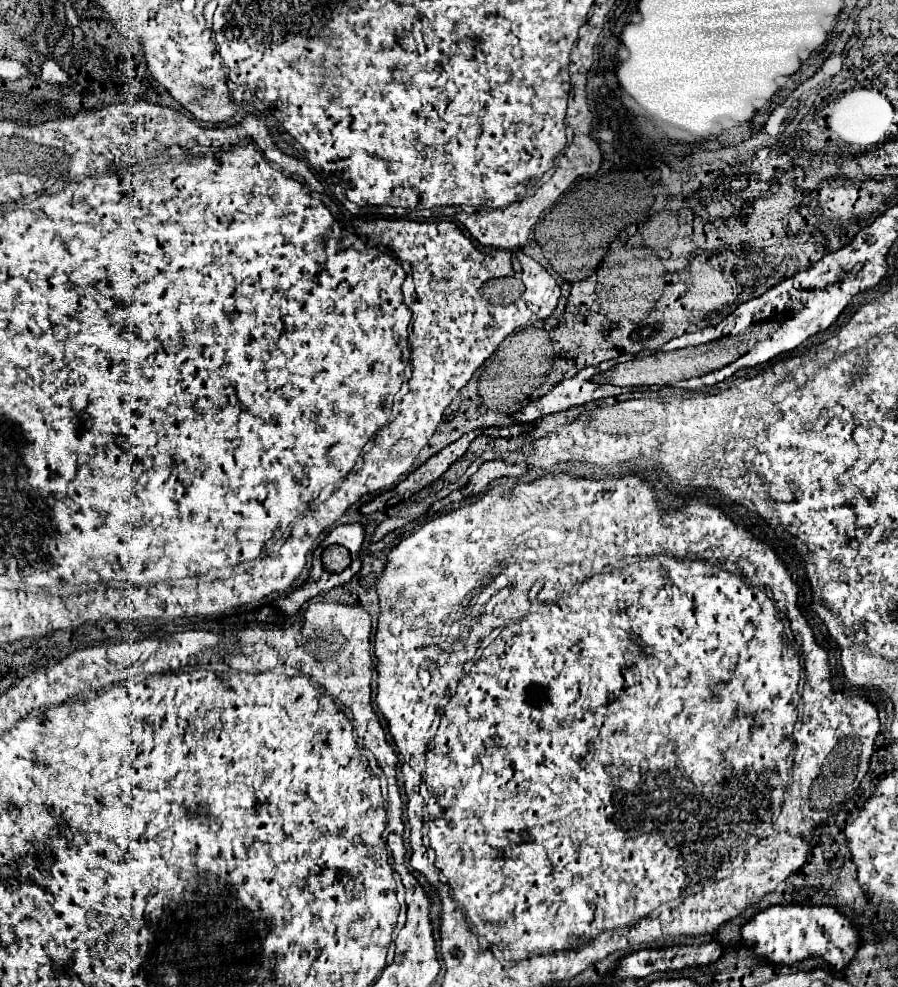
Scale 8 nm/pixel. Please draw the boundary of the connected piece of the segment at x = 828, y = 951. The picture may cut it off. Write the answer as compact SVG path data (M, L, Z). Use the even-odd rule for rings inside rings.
M771 906L759 912L743 928L743 944L775 964L795 964L807 958L821 958L831 968L843 970L861 946L857 926L833 906Z

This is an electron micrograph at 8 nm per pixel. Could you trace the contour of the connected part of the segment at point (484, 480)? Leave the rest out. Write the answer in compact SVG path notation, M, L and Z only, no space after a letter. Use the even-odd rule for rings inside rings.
M487 460L481 464L481 468L471 476L471 482L475 486L475 492L481 492L497 478L511 478L511 476L523 476L527 472L525 462L517 464L505 464L503 460Z

